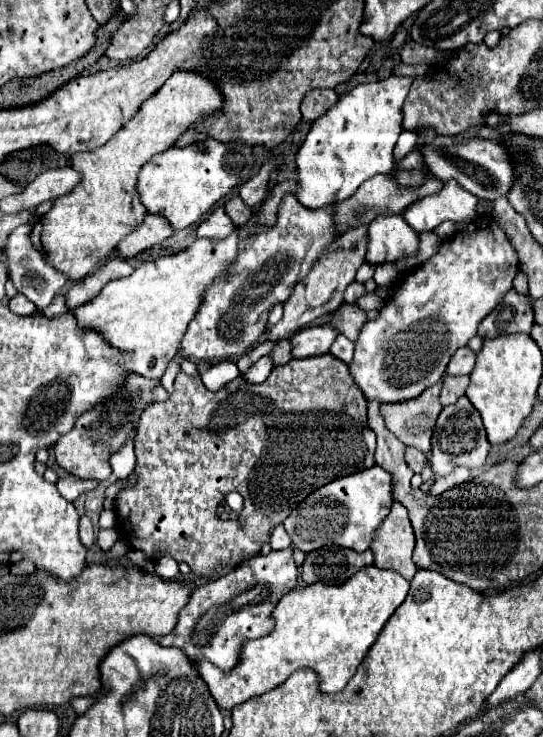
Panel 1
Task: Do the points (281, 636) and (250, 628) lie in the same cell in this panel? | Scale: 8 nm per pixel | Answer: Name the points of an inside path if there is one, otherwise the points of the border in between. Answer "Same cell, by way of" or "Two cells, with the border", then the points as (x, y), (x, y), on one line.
Two cells, with the border (237, 666), (241, 659), (243, 646), (247, 640), (262, 638), (264, 635), (273, 632), (273, 612), (279, 600), (284, 596)

